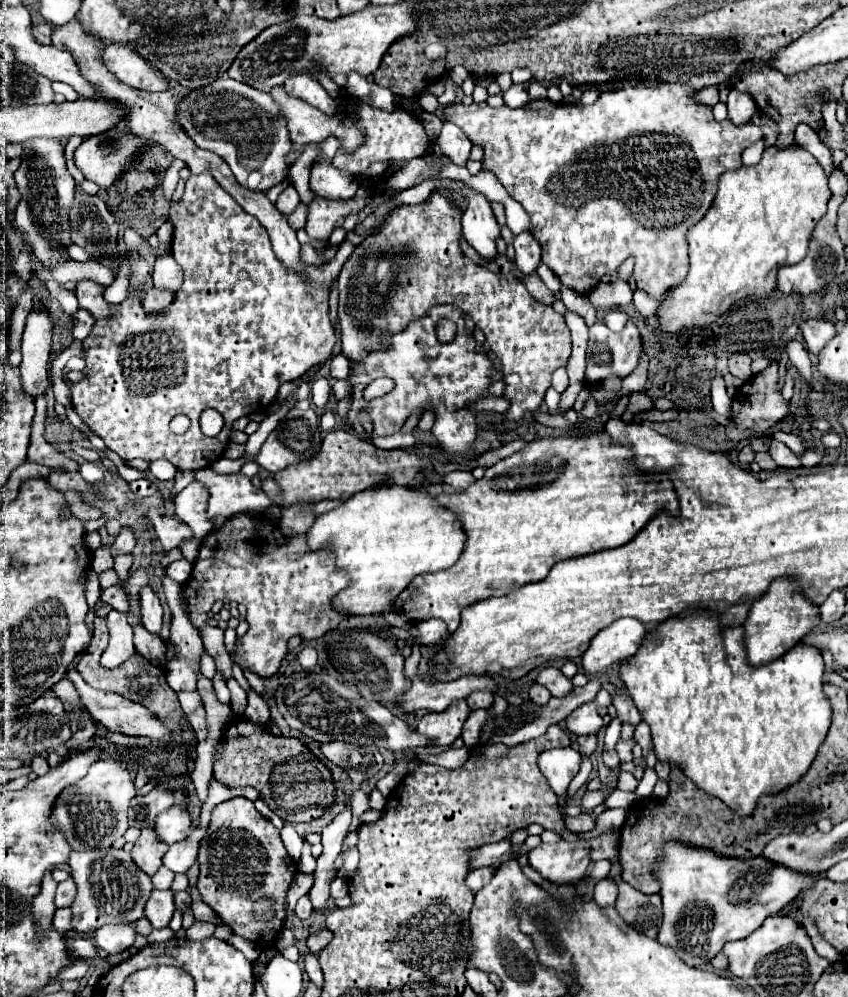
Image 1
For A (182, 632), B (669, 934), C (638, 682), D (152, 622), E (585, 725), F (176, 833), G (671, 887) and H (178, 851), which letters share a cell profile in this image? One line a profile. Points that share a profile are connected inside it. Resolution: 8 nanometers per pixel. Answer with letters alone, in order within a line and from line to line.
A
B G
C
D
E
F
H

